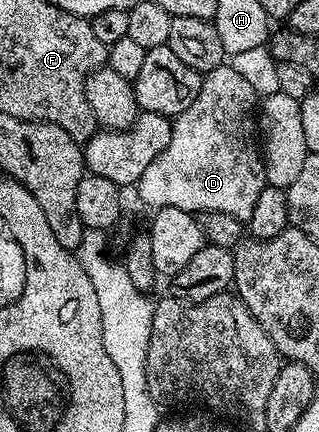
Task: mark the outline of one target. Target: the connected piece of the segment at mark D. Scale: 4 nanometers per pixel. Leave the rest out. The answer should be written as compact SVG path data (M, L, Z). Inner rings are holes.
M228 64L216 66L201 79L199 96L191 100L191 108L172 119L173 131L167 148L151 160L147 172L135 183L135 191L153 210L163 208L183 208L190 212L210 210L227 212L231 216L248 220L259 192L266 185L262 151L259 149L259 134L255 129L255 111L259 106L259 97Z

